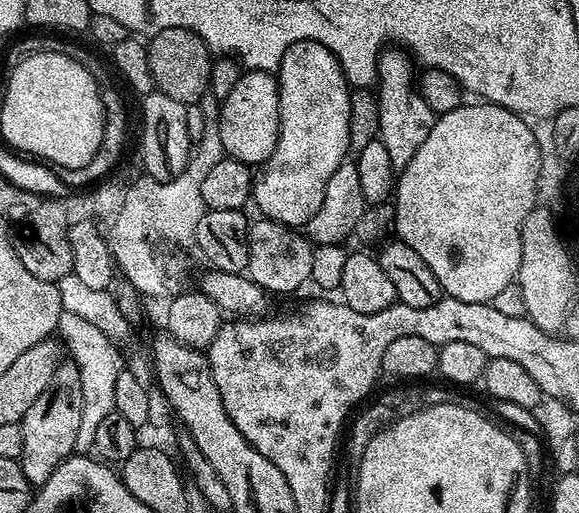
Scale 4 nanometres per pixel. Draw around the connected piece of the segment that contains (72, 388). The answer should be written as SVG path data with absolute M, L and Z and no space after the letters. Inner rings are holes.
M73 362L59 363L56 374L52 378L52 382L44 390L44 394L40 394L40 398L36 398L36 402L32 402L32 406L28 406L28 414L24 414L21 426L24 430L24 454L20 461L24 470L24 478L28 478L28 482L32 486L40 486L44 482L48 482L48 478L52 478L54 471L66 461L69 456L75 455L74 447L76 446L76 434L79 433L81 418L81 386L80 386L80 370Z

